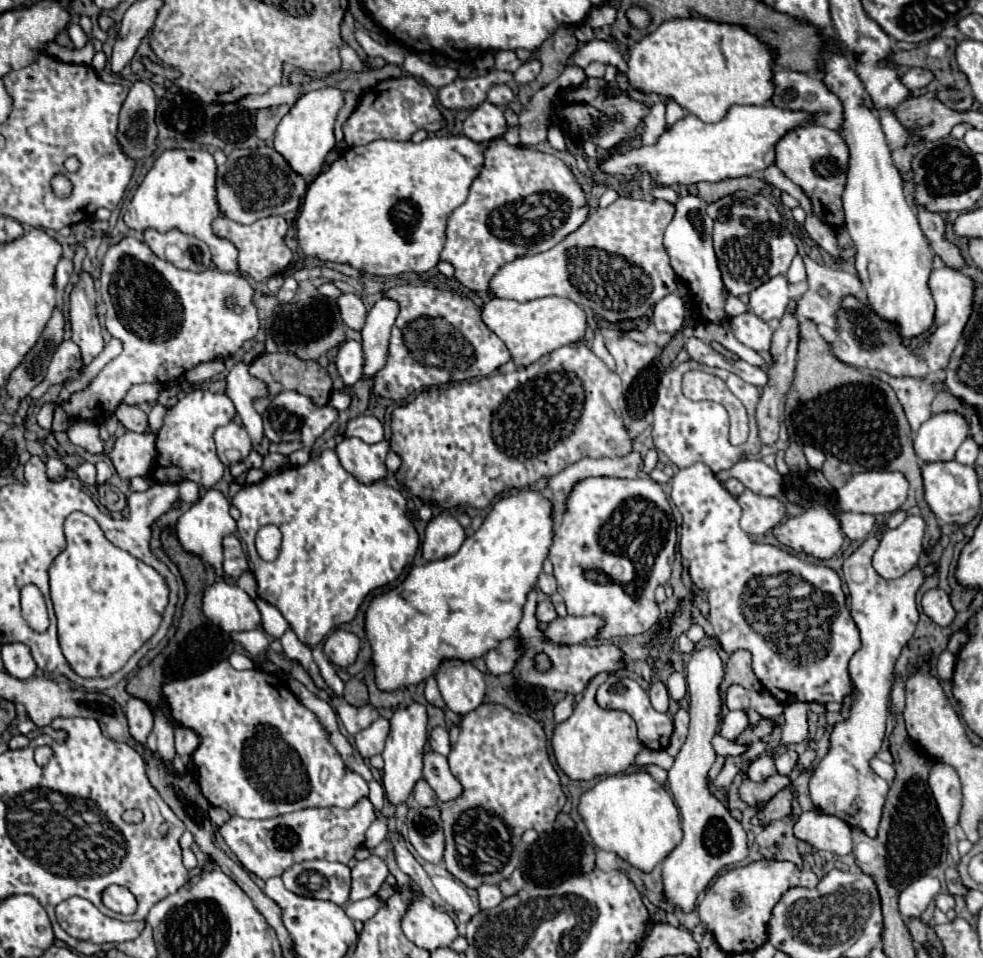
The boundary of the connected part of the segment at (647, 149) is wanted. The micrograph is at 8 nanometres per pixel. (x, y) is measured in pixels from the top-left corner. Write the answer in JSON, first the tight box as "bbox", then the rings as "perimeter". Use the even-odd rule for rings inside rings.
{"bbox":[598,106,812,186],"perimeter":[[[732,106],[716,124],[704,124],[700,118],[688,114],[666,126],[654,144],[612,150],[600,160],[598,168],[610,176],[650,174],[652,182],[660,186],[690,186],[752,176],[774,164],[774,146],[788,130],[810,122],[812,116],[808,112],[792,112],[776,106]]]}

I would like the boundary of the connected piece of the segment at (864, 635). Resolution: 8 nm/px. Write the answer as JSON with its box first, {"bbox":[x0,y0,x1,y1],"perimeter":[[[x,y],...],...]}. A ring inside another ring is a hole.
{"bbox":[808,534,936,838],"perimeter":[[[878,534],[866,538],[844,560],[842,566],[844,580],[850,588],[850,614],[860,630],[862,640],[862,648],[850,658],[848,664],[854,700],[850,704],[850,716],[844,722],[834,724],[830,732],[830,750],[814,766],[814,774],[808,782],[810,798],[820,812],[844,818],[844,822],[848,822],[852,828],[862,830],[870,838],[878,834],[882,806],[886,792],[890,790],[888,782],[870,768],[870,760],[880,752],[880,744],[884,740],[888,698],[894,684],[894,662],[898,660],[906,642],[912,638],[918,622],[916,592],[924,584],[924,580],[936,572],[936,564],[928,564],[926,568],[916,566],[900,580],[884,580],[872,568],[876,538]]]}

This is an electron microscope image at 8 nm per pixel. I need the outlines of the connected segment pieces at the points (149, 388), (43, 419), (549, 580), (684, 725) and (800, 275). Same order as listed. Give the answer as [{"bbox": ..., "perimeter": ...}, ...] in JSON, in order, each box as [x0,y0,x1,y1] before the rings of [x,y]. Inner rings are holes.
[{"bbox":[124,384,164,404],"perimeter":[[[140,384],[140,386],[132,386],[128,396],[124,398],[126,404],[142,404],[142,402],[153,402],[160,398],[160,394],[164,392],[162,384]]]},{"bbox":[38,402,58,430],"perimeter":[[[48,402],[40,408],[38,412],[38,424],[44,428],[44,430],[50,430],[50,424],[52,424],[52,412],[58,408],[56,402]]]},{"bbox":[538,574,556,596],"perimeter":[[[540,574],[540,578],[538,578],[538,588],[540,588],[546,596],[554,594],[554,592],[556,592],[556,580],[554,580],[554,576]]]},{"bbox":[666,708,688,756],"perimeter":[[[680,708],[676,714],[674,714],[674,734],[672,734],[672,740],[670,740],[670,746],[666,748],[666,752],[670,756],[676,756],[680,746],[684,744],[688,736],[688,710]]]},{"bbox":[786,256,806,284],"perimeter":[[[796,256],[786,272],[786,278],[788,282],[796,284],[796,282],[804,282],[806,280],[806,270],[804,270],[804,262],[802,262],[802,256]]]}]

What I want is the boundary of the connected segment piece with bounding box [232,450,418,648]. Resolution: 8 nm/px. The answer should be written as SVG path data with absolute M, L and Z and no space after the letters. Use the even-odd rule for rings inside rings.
M324 450L318 458L310 460L310 462L304 464L304 466L290 466L290 468L286 468L286 470L274 474L274 476L266 476L266 478L264 478L262 482L258 482L258 484L244 486L244 488L232 498L232 504L234 504L234 506L240 510L240 514L242 514L240 520L238 520L238 536L240 536L240 540L242 540L242 542L246 544L246 548L248 548L248 556L250 556L252 566L254 566L252 574L254 574L254 578L256 578L256 582L258 582L258 596L260 596L262 600L266 600L268 604L276 606L276 608L280 610L280 614L288 620L290 628L296 632L296 636L300 638L300 642L304 642L304 644L310 646L310 648L318 646L318 644L324 640L324 636L328 636L336 626L350 622L350 620L356 616L358 606L360 606L362 600L368 596L368 592L372 592L372 590L376 590L376 588L380 588L380 586L396 580L396 578L400 576L400 572L412 562L412 558L416 556L416 550L418 550L418 534L416 534L412 522L406 518L406 500L404 500L404 496L400 494L400 490L390 488L386 482L374 482L374 484L370 484L370 486L360 484L352 474L348 474L348 472L342 468L342 464L340 464L340 460L338 460L338 456L336 456L334 450ZM266 524L278 526L280 532L282 532L282 536L284 536L284 540L282 540L282 550L280 550L280 554L278 554L278 558L276 558L274 562L264 562L264 560L258 556L256 548L254 548L254 536L256 536L256 532L258 532L262 526L266 526Z

